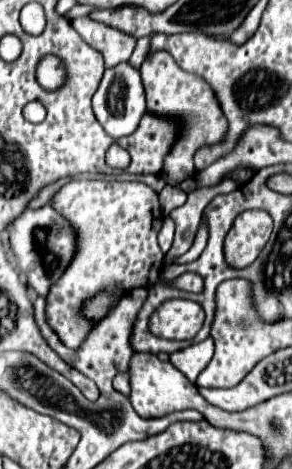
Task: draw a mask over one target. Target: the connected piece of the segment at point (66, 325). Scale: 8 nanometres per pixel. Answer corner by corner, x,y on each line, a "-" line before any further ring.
118,181
68,183
50,199
50,205
68,219
78,237
78,251
46,295
46,321
64,345
78,347
92,329
90,323
78,317
84,299
116,285
132,291
158,283
164,265
164,255
156,243
158,229
162,227
162,211
158,193
148,185

